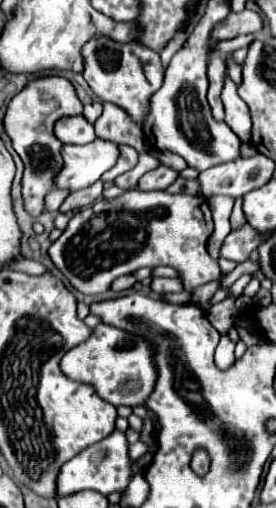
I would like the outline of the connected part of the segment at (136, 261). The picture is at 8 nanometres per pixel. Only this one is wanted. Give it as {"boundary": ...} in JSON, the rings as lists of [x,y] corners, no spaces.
{"boundary":[[[125,191],[115,199],[97,199],[93,205],[79,209],[61,237],[51,243],[49,257],[69,283],[87,295],[107,291],[119,275],[157,265],[173,267],[185,283],[185,291],[191,293],[195,287],[221,277],[217,261],[205,249],[211,231],[211,209],[201,195]]]}

